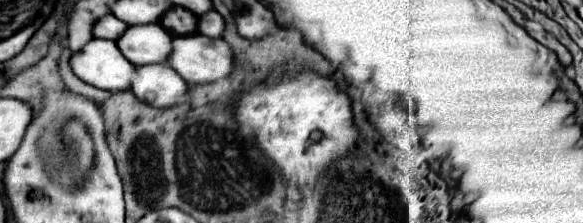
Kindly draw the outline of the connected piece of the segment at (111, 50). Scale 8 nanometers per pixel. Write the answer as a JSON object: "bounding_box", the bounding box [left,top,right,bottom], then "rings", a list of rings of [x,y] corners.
{"bounding_box":[69,38,133,92],"rings":[[[93,38],[83,50],[73,52],[69,66],[77,78],[101,90],[121,92],[131,86],[133,64],[119,54],[119,48],[111,40]]]}

